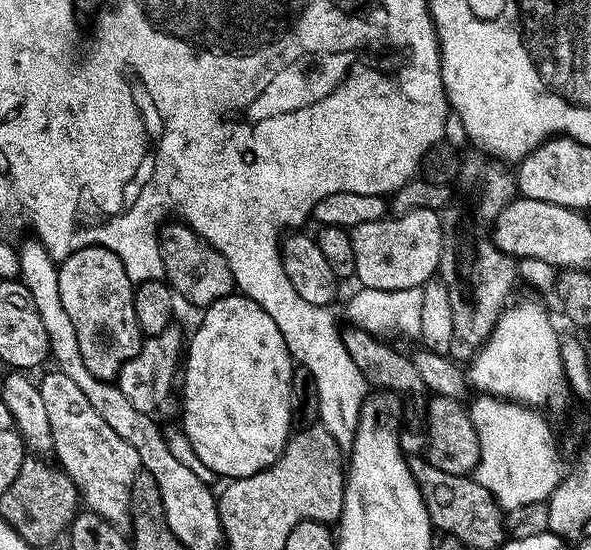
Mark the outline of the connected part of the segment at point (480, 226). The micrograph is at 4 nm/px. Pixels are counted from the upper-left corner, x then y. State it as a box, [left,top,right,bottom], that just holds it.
[439,153,519,360]

